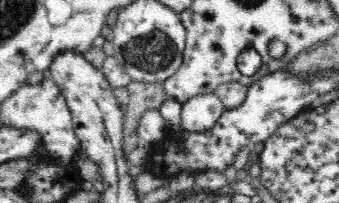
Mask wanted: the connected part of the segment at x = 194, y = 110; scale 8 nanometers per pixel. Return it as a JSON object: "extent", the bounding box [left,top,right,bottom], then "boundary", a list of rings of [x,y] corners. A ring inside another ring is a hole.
{"extent":[180,93,226,133],"boundary":[[[214,93],[190,97],[182,103],[180,127],[189,133],[203,133],[211,129],[226,109]]]}

